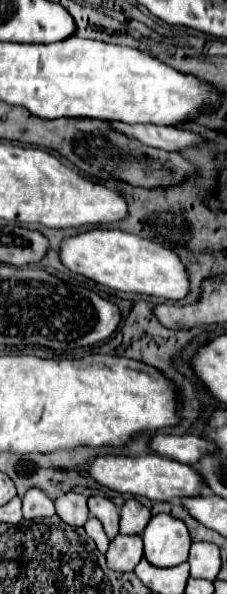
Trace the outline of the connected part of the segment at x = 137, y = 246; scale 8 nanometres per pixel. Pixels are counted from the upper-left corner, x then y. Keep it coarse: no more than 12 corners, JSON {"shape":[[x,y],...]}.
{"shape":[[120,229],[60,243],[60,263],[118,291],[188,293],[178,255]]}

